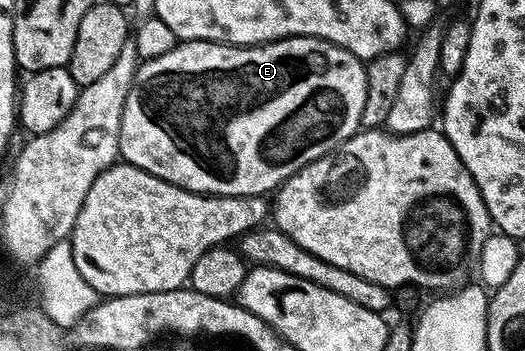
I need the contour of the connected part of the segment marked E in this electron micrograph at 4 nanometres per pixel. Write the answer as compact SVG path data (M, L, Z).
M291 36L285 40L273 40L267 44L251 46L237 46L214 40L177 42L170 54L145 60L137 67L130 90L126 94L126 106L120 119L120 156L123 163L138 166L179 188L203 192L205 196L264 196L275 193L299 168L305 168L319 156L325 156L327 152L338 147L343 140L349 140L351 136L356 135L360 128L362 106L366 102L365 67L365 61L344 48L313 36Z

